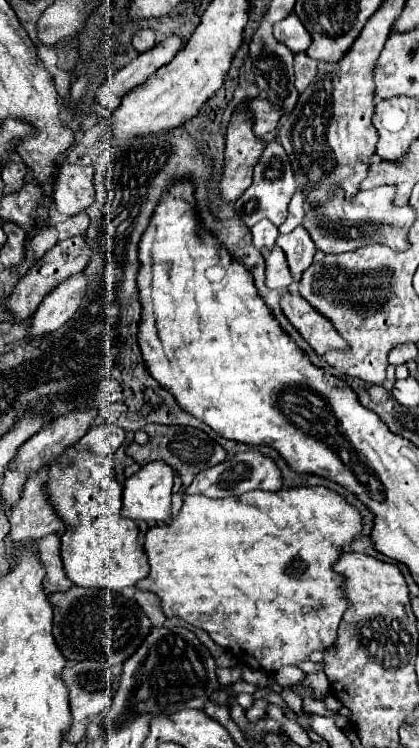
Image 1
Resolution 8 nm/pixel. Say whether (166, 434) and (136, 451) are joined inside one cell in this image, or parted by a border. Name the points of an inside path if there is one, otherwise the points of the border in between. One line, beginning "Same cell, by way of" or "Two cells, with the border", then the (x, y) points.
Same cell, by way of (137, 452)

